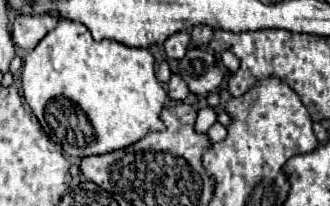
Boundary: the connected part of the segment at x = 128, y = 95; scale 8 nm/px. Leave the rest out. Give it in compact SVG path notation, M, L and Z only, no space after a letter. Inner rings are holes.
M60 19L58 25L26 55L22 65L22 91L32 113L40 121L46 135L60 143L70 157L88 157L124 149L146 133L164 131L160 111L168 99L166 91L156 79L154 57L148 49L136 49L118 41L94 41L84 25Z

